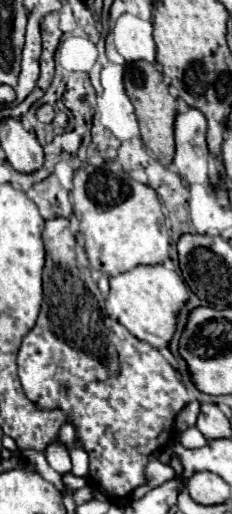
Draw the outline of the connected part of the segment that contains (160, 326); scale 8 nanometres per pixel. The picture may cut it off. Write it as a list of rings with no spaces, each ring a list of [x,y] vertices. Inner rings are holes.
[[[167,259],[158,266],[136,266],[130,272],[110,278],[110,294],[106,298],[108,314],[128,328],[132,336],[158,350],[168,348],[176,332],[178,314],[188,302],[188,290],[184,280],[178,276],[177,267],[173,260]]]

